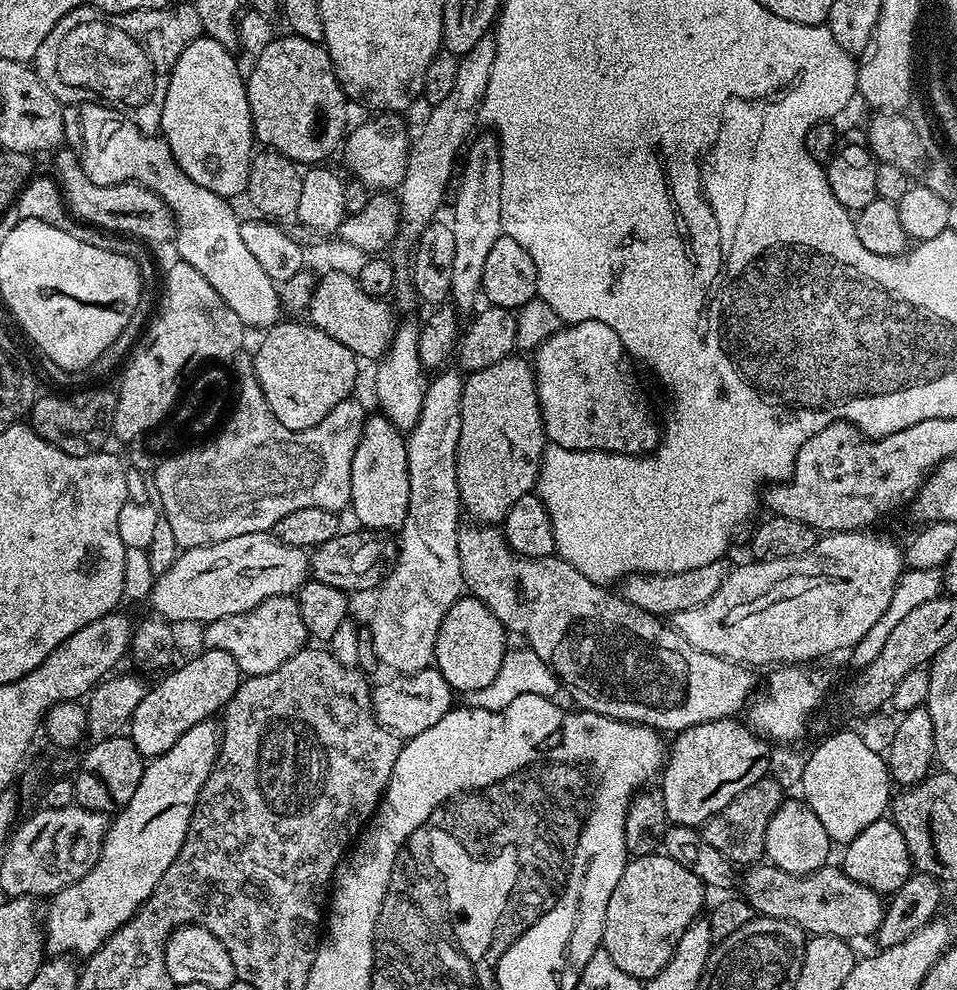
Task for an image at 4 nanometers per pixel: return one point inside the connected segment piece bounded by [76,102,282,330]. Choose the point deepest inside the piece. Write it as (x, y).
(112, 150)

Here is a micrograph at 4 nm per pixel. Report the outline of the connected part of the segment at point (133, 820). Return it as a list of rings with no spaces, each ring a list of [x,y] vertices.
[[[215,719],[203,720],[198,726],[190,726],[190,730],[186,730],[186,734],[182,734],[182,738],[178,738],[170,750],[161,756],[151,757],[145,763],[134,796],[111,817],[108,833],[102,842],[100,860],[86,875],[78,878],[78,882],[47,897],[45,904],[48,905],[45,908],[43,905],[42,908],[42,931],[44,946],[49,953],[71,954],[73,957],[80,956],[79,958],[93,956],[143,906],[146,898],[150,898],[154,886],[162,882],[166,866],[170,866],[170,862],[178,858],[178,850],[182,850],[198,794],[210,770],[216,765],[216,756],[220,752],[220,733],[221,729]]]

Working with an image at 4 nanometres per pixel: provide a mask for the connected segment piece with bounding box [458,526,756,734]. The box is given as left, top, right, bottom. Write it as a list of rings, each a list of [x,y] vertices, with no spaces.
[[[468,526],[461,527],[460,533],[458,534],[458,562],[462,562],[462,578],[464,579],[465,589],[488,607],[494,614],[494,618],[498,618],[498,622],[502,622],[505,630],[509,633],[517,632],[525,640],[523,643],[534,654],[538,654],[542,662],[556,674],[559,683],[565,689],[568,687],[572,691],[572,696],[580,703],[577,705],[581,709],[597,712],[598,714],[609,716],[615,720],[625,720],[631,724],[644,724],[647,728],[655,728],[661,734],[667,734],[667,732],[669,734],[675,734],[677,732],[684,732],[687,728],[692,728],[702,722],[726,720],[735,717],[737,715],[736,711],[744,703],[747,705],[753,699],[752,687],[755,686],[756,680],[752,677],[753,669],[751,667],[736,664],[734,661],[727,660],[721,656],[706,654],[702,650],[690,646],[690,642],[686,642],[686,638],[682,638],[682,634],[677,632],[671,623],[665,622],[661,617],[650,614],[630,602],[626,602],[624,597],[619,594],[613,594],[611,596],[608,593],[611,591],[605,585],[590,582],[590,578],[586,578],[586,574],[578,574],[578,570],[574,570],[574,566],[570,566],[570,562],[560,559],[559,556],[553,554],[531,560],[525,556],[520,556],[508,545],[504,533],[499,527],[472,527],[476,528],[468,528]]]

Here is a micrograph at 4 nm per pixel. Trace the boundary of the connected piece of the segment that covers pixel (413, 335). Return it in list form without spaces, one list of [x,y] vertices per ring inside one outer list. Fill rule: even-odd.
[[[408,320],[397,323],[392,345],[380,357],[376,368],[376,381],[372,388],[376,391],[376,404],[379,415],[401,430],[411,430],[418,422],[418,414],[422,414],[422,398],[426,398],[426,390],[430,379],[429,373],[419,360],[418,344],[421,325]]]

